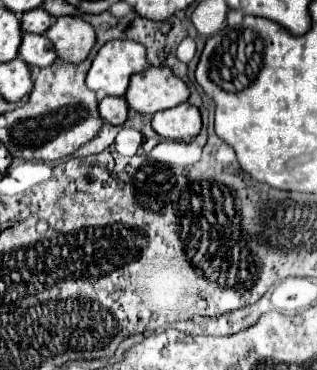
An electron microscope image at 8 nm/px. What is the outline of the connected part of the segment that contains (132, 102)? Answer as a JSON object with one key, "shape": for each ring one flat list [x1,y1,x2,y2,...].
{"shape":[[148,67,132,77,126,101,130,109,152,115,188,101,188,95,186,83,176,77,170,67]]}

